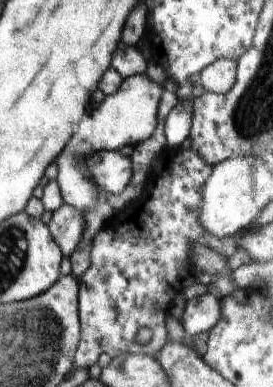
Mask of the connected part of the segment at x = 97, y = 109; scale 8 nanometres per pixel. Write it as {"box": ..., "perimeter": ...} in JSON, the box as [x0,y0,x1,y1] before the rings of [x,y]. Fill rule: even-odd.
{"box":[57,74,163,212],"perimeter":[[[145,74],[131,76],[121,82],[113,96],[105,96],[101,104],[89,104],[85,116],[79,122],[79,130],[71,136],[57,162],[57,186],[61,190],[63,204],[73,206],[77,212],[93,210],[97,204],[99,188],[87,178],[83,162],[95,152],[119,152],[123,146],[137,146],[157,132],[157,110],[163,96],[163,88],[153,84]]]}

